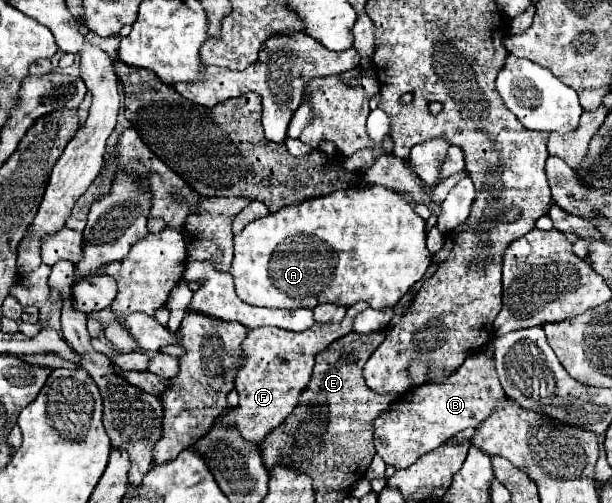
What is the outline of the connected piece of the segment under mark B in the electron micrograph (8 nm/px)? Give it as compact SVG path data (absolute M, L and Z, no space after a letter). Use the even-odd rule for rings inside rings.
M484 353L470 355L452 377L438 385L424 383L398 395L390 407L372 421L376 451L386 465L406 469L424 453L446 443L452 435L482 423L492 413L492 407L500 403L500 399L504 399L504 391L498 381L494 357Z

